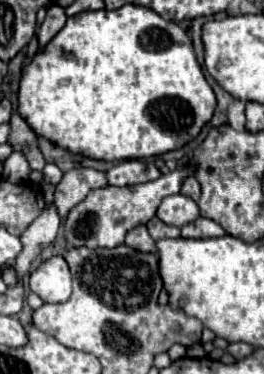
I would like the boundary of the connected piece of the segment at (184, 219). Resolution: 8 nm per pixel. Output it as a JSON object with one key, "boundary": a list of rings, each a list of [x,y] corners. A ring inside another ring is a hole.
{"boundary":[[[172,194],[162,200],[162,204],[156,210],[156,216],[170,226],[182,228],[184,224],[194,222],[200,216],[200,212],[198,204],[192,198],[186,198],[184,194]]]}

